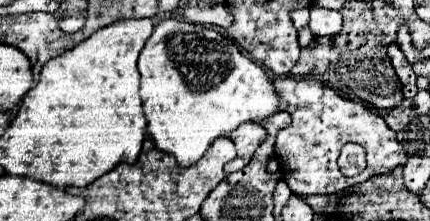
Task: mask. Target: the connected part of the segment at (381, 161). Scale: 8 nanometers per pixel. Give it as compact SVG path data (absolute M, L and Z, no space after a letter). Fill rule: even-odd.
M293 76L275 78L275 88L281 96L281 110L287 110L293 116L291 126L283 128L275 142L275 156L285 172L283 180L293 194L335 194L407 162L407 154L397 142L395 132L365 104L341 98L333 88L323 86L321 82L307 82ZM347 142L361 144L367 150L367 168L353 178L343 176L337 166L339 152Z

